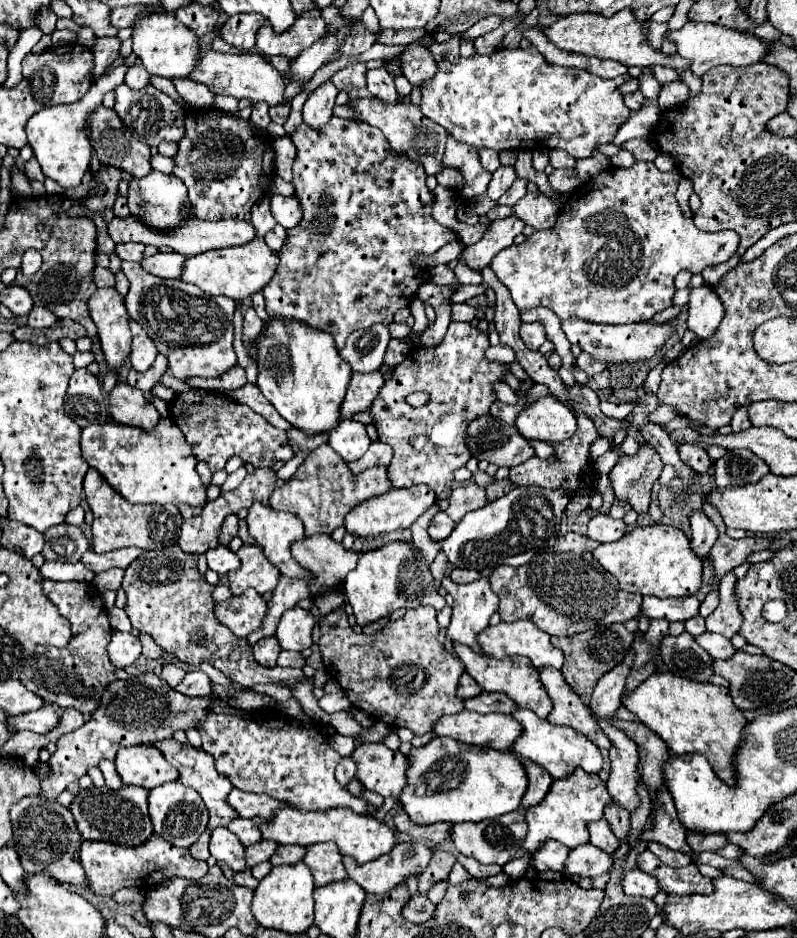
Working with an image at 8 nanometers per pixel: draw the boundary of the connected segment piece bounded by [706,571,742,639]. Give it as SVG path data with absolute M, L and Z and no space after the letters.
M728 571L718 583L720 605L716 607L716 611L712 615L706 617L706 630L720 633L728 639L737 634L742 625L734 587L736 587L736 575L734 575L734 571Z

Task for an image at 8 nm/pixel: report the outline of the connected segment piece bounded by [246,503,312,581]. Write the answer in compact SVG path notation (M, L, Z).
M254 503L250 509L248 509L248 531L250 535L256 539L256 543L262 547L264 551L264 557L280 569L282 575L286 577L294 577L294 579L304 579L304 581L310 581L312 579L312 573L308 573L308 569L300 567L292 553L290 553L290 547L292 543L296 543L296 539L304 539L304 527L300 525L300 519L292 517L292 513L284 513L284 511L274 511L262 503Z

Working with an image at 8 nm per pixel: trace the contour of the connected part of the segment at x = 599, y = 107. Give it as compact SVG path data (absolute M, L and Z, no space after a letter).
M530 45L528 49L496 49L492 55L474 55L474 57L460 57L456 63L448 63L448 61L440 61L438 63L438 71L436 71L436 77L424 85L422 89L422 113L432 119L434 123L442 125L450 137L454 137L454 141L460 141L460 143L468 143L476 149L494 149L494 151L506 151L506 149L526 149L526 143L538 143L542 145L544 149L564 149L566 153L570 153L574 159L586 159L590 157L598 145L606 145L606 143L612 143L612 139L616 137L618 129L630 119L632 111L624 105L624 95L620 93L621 84L626 81L626 76L620 76L616 79L606 80L602 77L596 77L588 71L580 71L580 69L572 69L572 67L558 67L558 65L548 65L548 61L544 61L544 57L540 57L540 51Z

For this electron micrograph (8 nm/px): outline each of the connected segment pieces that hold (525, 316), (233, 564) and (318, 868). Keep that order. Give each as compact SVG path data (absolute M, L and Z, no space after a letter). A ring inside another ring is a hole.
M536 307L536 309L526 309L526 311L520 311L520 317L522 321L530 323L530 321L540 321L544 327L546 327L546 337L554 343L554 351L562 357L562 369L558 371L558 375L562 377L562 381L566 385L574 385L574 377L572 377L572 369L574 369L574 355L570 351L570 343L566 341L566 335L562 331L562 323L560 319L546 307Z
M218 545L218 547L210 549L210 553L206 553L206 559L208 559L208 567L218 571L220 575L230 573L240 567L238 555L228 545Z
M332 843L310 845L304 857L304 863L312 869L316 887L324 887L334 881L348 879L344 863L342 863L342 853Z

